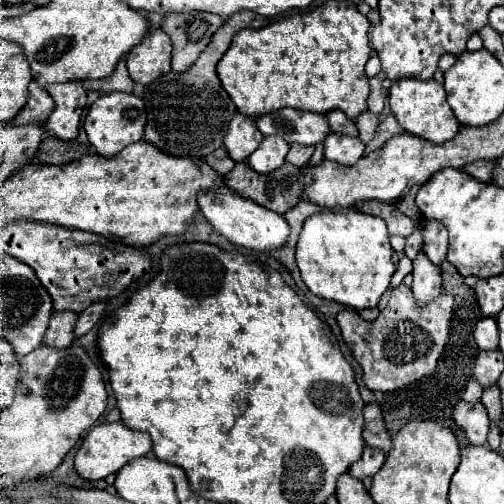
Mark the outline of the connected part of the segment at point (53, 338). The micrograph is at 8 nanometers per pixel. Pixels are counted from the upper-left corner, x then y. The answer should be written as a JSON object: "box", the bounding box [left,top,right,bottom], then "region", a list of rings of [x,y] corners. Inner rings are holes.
{"box":[43,312,75,348],"region":[[[55,312],[51,316],[47,334],[43,338],[43,344],[51,344],[55,348],[67,348],[75,340],[75,312]]]}

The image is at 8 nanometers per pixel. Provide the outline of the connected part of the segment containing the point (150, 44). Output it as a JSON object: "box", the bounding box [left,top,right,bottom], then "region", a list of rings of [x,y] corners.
{"box":[127,28,171,84],"region":[[[157,28],[151,30],[143,42],[133,46],[127,54],[127,70],[133,82],[151,84],[159,76],[171,70],[171,40],[169,36]]]}

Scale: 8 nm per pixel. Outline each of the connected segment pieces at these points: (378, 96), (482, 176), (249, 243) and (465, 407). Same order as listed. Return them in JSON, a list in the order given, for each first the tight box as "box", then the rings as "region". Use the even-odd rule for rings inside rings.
[{"box":[369,78,387,114],"region":[[[369,78],[369,86],[371,86],[371,94],[369,94],[369,110],[373,114],[381,114],[383,112],[383,104],[387,98],[387,92],[381,92],[381,80],[379,78]]]},{"box":[463,160,497,182],"region":[[[475,160],[471,164],[467,164],[463,170],[477,178],[477,180],[485,180],[485,182],[491,182],[493,180],[493,170],[495,170],[497,162],[495,160]]]},{"box":[197,188,291,252],"region":[[[223,188],[221,192],[203,192],[199,194],[197,202],[203,216],[213,224],[213,228],[237,246],[249,248],[253,252],[273,252],[273,250],[283,248],[289,238],[291,228],[283,214],[271,212],[263,208],[261,204],[255,204],[253,200],[231,192],[229,188]]]},{"box":[453,400,489,444],"region":[[[459,400],[453,408],[453,420],[461,426],[471,440],[471,444],[485,444],[489,432],[489,418],[483,402],[467,402]]]}]

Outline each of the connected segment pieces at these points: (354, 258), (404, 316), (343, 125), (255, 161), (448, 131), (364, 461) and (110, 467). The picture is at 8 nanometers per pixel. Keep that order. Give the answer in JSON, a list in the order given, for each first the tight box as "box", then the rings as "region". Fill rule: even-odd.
[{"box":[295,210,395,310],"region":[[[327,210],[327,212],[319,212],[307,218],[299,234],[299,244],[297,244],[297,254],[295,254],[301,278],[315,296],[321,296],[325,300],[333,300],[333,302],[339,302],[357,310],[373,308],[379,304],[395,272],[395,264],[391,256],[393,256],[393,248],[389,244],[389,232],[387,232],[385,222],[379,216],[363,214],[359,210],[345,210],[345,212]]]},{"box":[337,286,455,392],"region":[[[407,286],[391,290],[389,304],[379,312],[375,320],[363,320],[355,310],[343,310],[337,314],[337,322],[345,344],[351,348],[355,360],[363,368],[363,380],[369,390],[389,392],[403,388],[423,376],[429,376],[451,334],[451,316],[455,300],[441,294],[429,304],[419,306],[413,292]]]},{"box":[325,110,357,136],"region":[[[333,110],[333,112],[327,112],[325,114],[327,122],[329,122],[329,128],[333,134],[345,134],[345,136],[357,136],[357,128],[355,128],[355,122],[349,120],[341,110]]]},{"box":[247,136,289,174],"region":[[[267,136],[259,144],[259,148],[247,158],[247,164],[259,174],[267,174],[283,166],[287,152],[289,144],[285,140],[281,140],[279,136]]]},{"box":[389,80,461,144],"region":[[[399,80],[389,90],[389,104],[391,112],[395,114],[397,122],[405,128],[405,132],[425,138],[433,144],[443,144],[459,132],[461,124],[455,118],[451,106],[445,100],[445,88],[437,80]]]},{"box":[349,446,385,482],"region":[[[365,446],[365,452],[363,452],[361,460],[355,462],[349,468],[349,474],[363,482],[365,478],[373,478],[379,472],[379,468],[383,466],[383,462],[385,462],[385,454],[383,452],[379,452],[377,448],[367,448]]]},{"box":[75,422,151,480],"region":[[[113,422],[113,424],[99,424],[95,426],[81,442],[77,454],[75,454],[75,470],[85,478],[85,480],[101,480],[107,478],[109,474],[115,474],[119,468],[123,468],[127,462],[145,456],[151,450],[151,436],[147,432],[131,430],[123,422]]]}]

